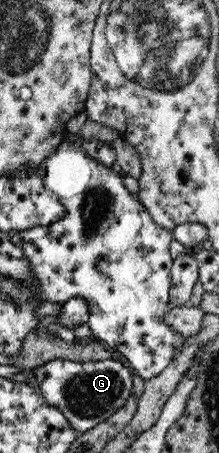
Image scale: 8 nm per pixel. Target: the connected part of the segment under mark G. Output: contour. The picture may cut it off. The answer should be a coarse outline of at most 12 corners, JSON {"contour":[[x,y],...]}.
{"contour":[[52,359],[31,370],[46,404],[76,433],[132,394],[114,359]]}

